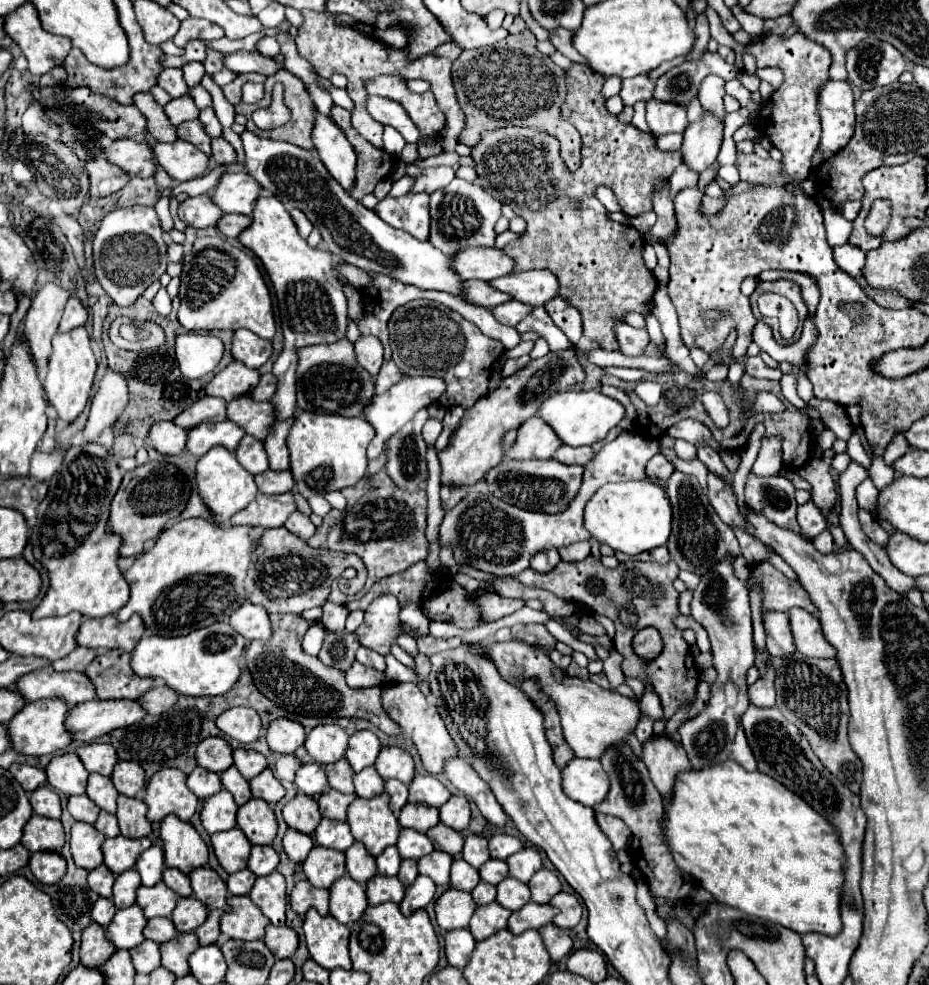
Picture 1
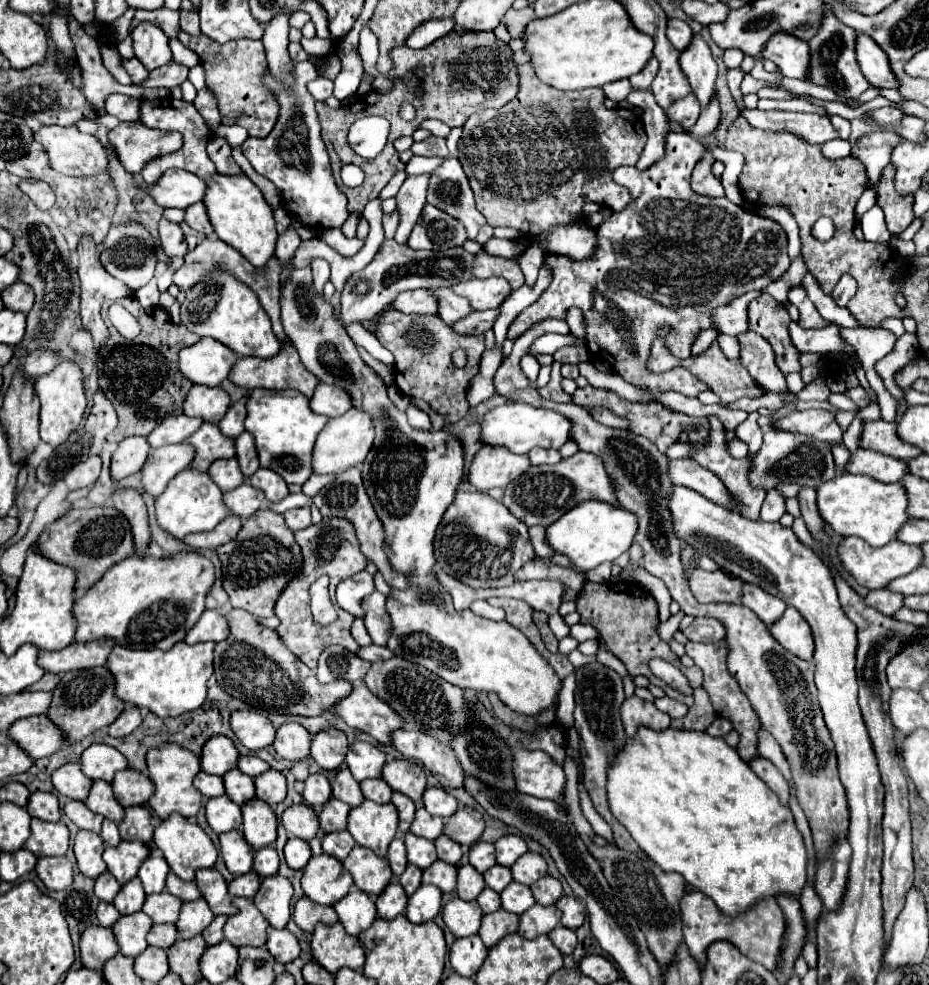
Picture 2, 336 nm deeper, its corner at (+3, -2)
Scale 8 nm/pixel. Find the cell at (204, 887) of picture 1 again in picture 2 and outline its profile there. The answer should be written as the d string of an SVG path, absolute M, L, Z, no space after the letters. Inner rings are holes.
M216 868L198 870L196 884L214 915L232 916L238 912L238 908L232 906L232 898L226 890L226 880Z

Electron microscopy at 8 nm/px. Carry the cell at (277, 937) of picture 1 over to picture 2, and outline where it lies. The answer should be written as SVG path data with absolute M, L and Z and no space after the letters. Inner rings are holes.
M268 928L266 946L268 946L270 954L276 958L276 962L280 962L280 964L288 964L294 958L298 958L298 954L300 954L300 944L298 944L296 936L290 934L286 928L284 930Z

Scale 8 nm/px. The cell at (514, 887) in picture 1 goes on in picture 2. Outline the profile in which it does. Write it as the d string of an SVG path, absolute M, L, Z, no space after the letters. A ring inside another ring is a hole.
M510 882L510 886L506 886L502 892L502 908L512 912L512 914L522 914L526 912L530 906L536 904L530 886L520 884L520 882Z

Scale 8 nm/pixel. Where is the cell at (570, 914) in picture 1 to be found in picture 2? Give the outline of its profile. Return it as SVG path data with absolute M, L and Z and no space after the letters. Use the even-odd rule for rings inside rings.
M562 896L556 906L562 910L562 926L566 928L580 928L586 920L586 908L584 908L584 902L578 900L576 896Z

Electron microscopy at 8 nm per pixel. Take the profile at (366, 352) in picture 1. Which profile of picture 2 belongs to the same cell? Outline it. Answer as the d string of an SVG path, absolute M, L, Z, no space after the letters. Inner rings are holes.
M318 384L310 398L310 410L328 418L342 416L350 408L352 408L352 398L346 394L346 390L338 386Z

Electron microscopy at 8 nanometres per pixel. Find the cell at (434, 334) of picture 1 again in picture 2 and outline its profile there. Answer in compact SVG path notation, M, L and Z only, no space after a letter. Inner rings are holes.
M386 310L378 318L374 336L384 348L394 354L394 382L410 398L424 400L434 412L438 412L448 424L458 422L468 412L466 390L470 380L480 370L480 356L484 352L484 336L462 336L456 334L442 318L400 314L398 310ZM464 348L468 352L468 364L456 368L452 364L452 352Z

